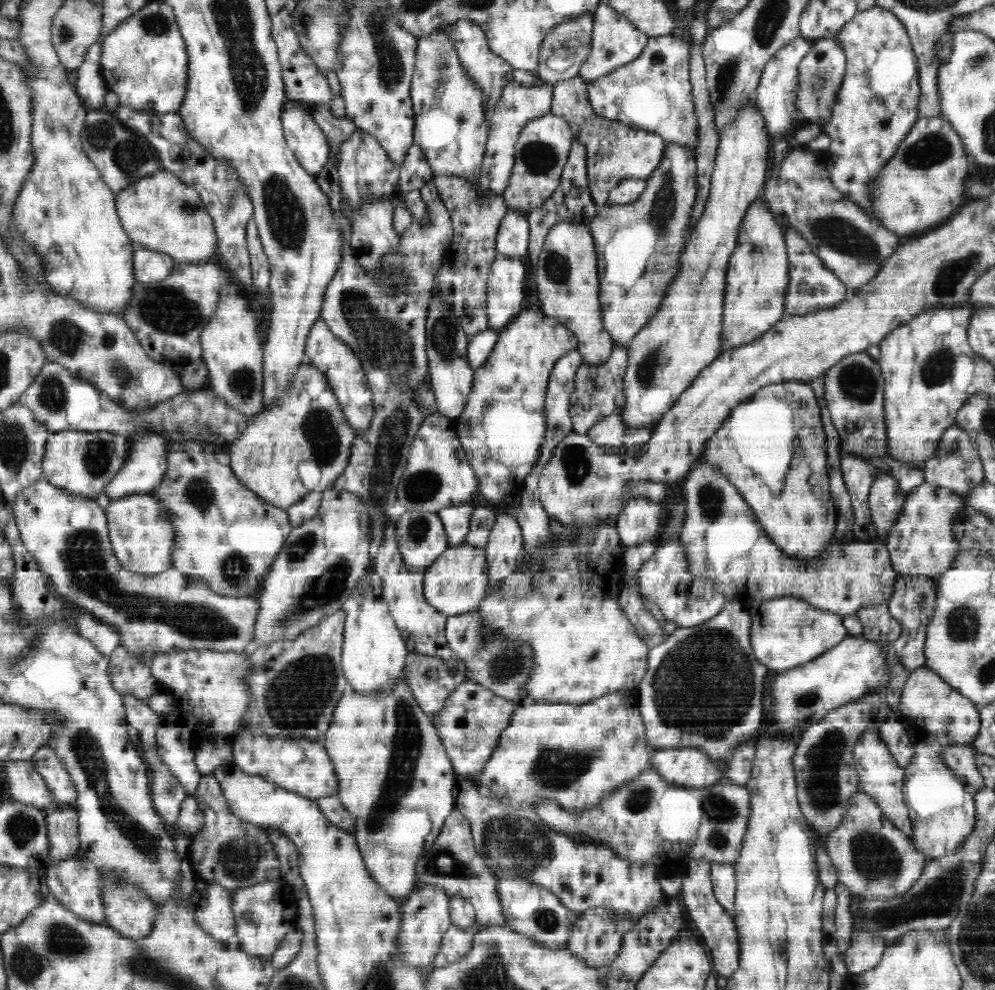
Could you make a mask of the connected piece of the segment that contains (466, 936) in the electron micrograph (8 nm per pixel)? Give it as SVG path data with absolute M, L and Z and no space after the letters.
M477 925L472 928L450 926L442 937L440 948L433 962L434 968L443 968L462 960L467 952L470 952L479 928Z

